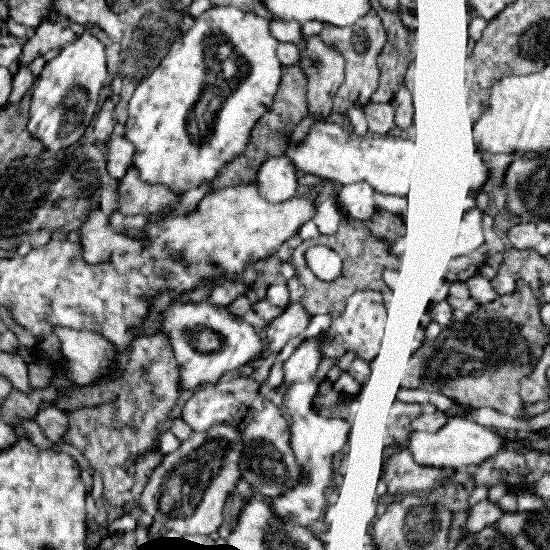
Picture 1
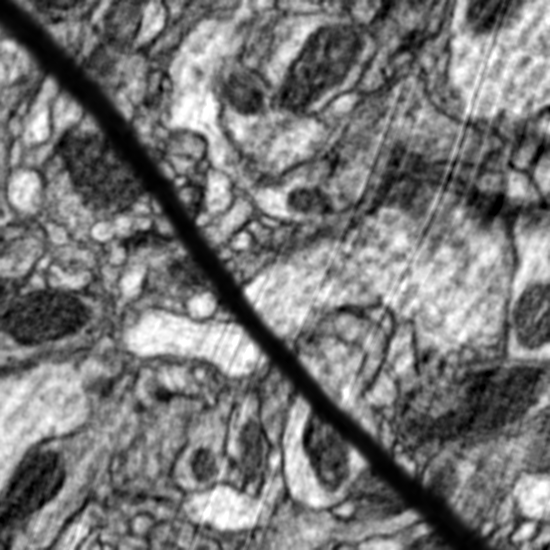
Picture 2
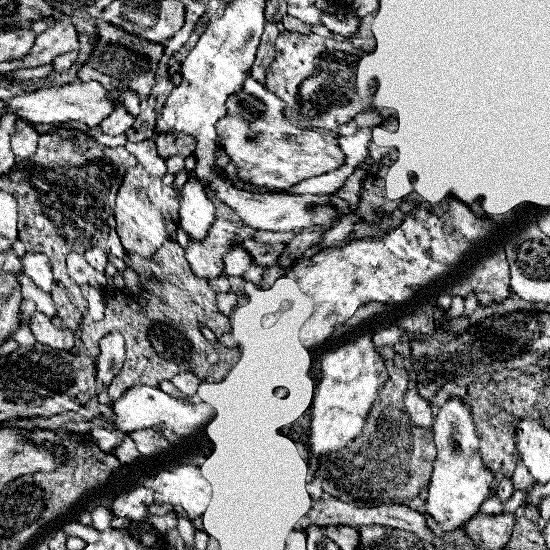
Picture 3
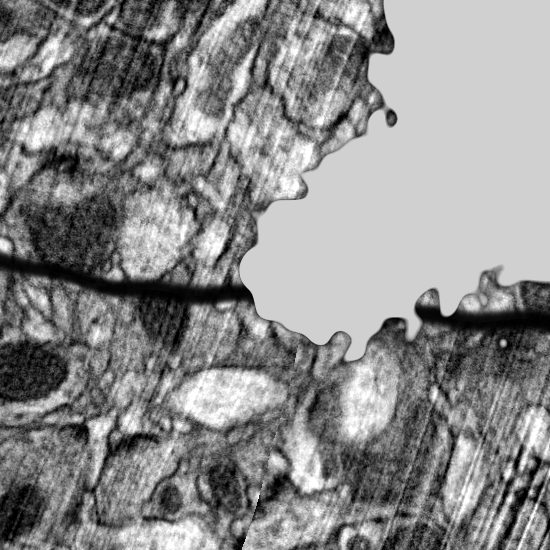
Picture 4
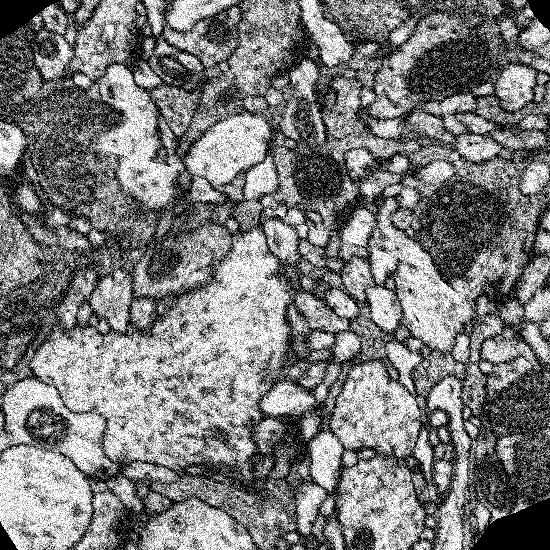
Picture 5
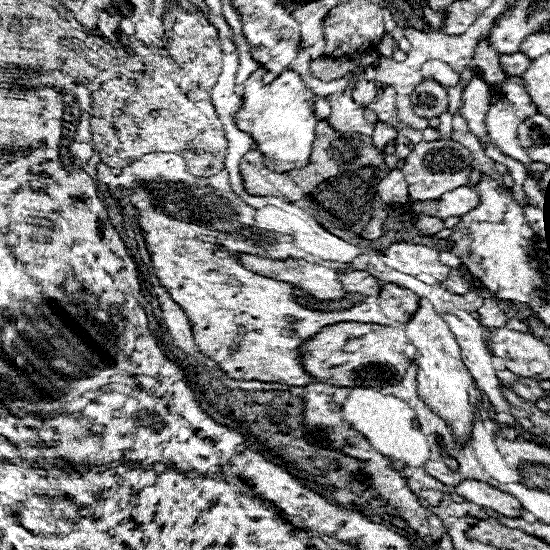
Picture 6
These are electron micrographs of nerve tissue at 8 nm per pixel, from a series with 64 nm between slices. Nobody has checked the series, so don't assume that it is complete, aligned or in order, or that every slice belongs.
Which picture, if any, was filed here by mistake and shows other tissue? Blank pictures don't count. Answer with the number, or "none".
6

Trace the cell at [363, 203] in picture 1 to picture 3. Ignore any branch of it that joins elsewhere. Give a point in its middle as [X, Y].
[187, 383]

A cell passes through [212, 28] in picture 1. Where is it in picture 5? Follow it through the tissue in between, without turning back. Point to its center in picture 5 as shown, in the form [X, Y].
[147, 171]

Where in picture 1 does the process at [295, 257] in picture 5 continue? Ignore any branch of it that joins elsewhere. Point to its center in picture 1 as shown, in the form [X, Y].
[276, 182]

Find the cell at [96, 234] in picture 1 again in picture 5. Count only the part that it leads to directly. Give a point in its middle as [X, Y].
[113, 295]

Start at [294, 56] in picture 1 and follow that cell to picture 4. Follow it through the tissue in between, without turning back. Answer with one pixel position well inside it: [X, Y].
[276, 465]

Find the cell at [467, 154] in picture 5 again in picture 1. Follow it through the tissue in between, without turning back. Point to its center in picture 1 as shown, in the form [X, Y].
[548, 292]

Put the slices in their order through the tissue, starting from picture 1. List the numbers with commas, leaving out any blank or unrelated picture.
1, 2, 3, 4, 5

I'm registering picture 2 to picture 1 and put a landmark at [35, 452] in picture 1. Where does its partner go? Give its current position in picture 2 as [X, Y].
[505, 114]

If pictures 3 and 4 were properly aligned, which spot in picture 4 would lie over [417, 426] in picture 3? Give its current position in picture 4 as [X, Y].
[438, 418]

